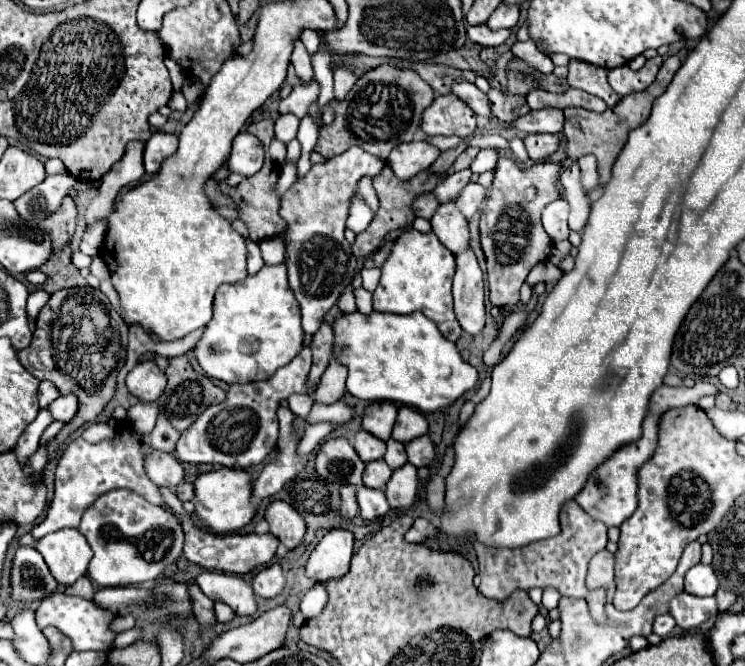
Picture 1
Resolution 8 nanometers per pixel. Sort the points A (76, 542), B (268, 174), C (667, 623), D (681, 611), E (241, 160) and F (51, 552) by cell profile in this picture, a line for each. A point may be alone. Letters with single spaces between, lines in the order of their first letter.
A F
B
C
D
E

